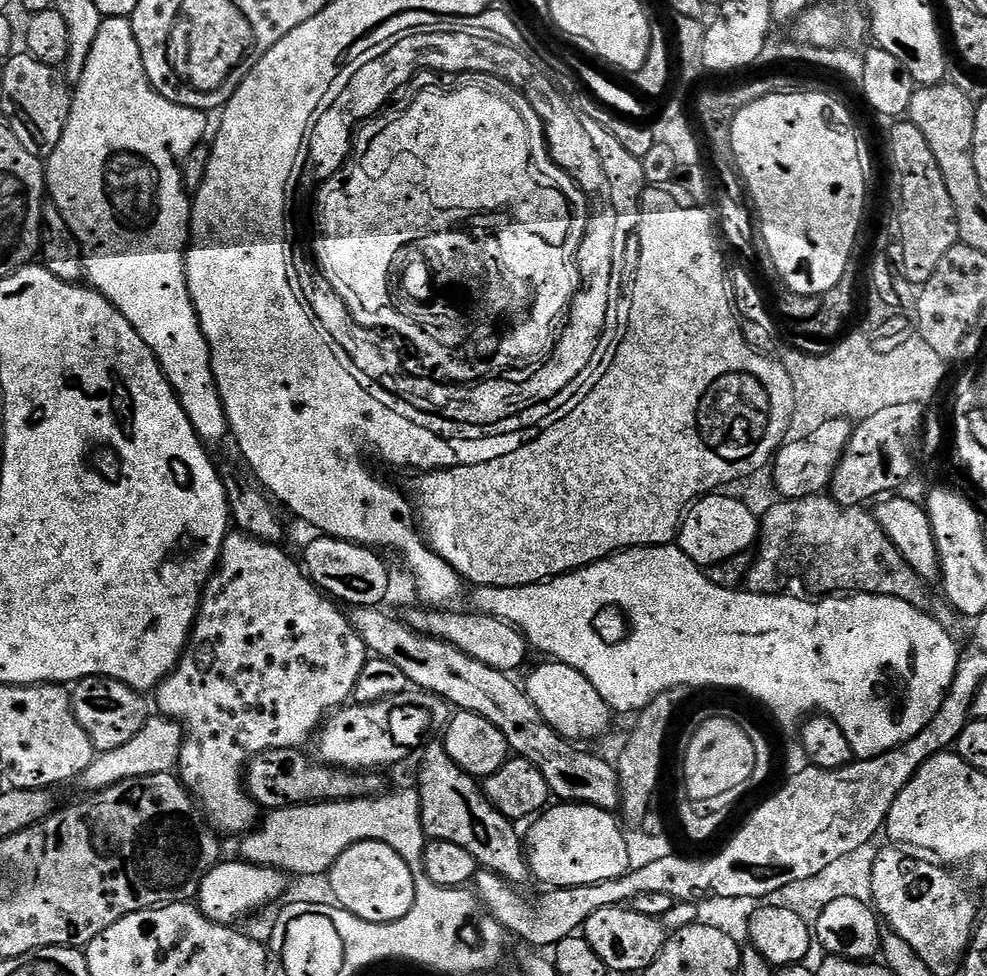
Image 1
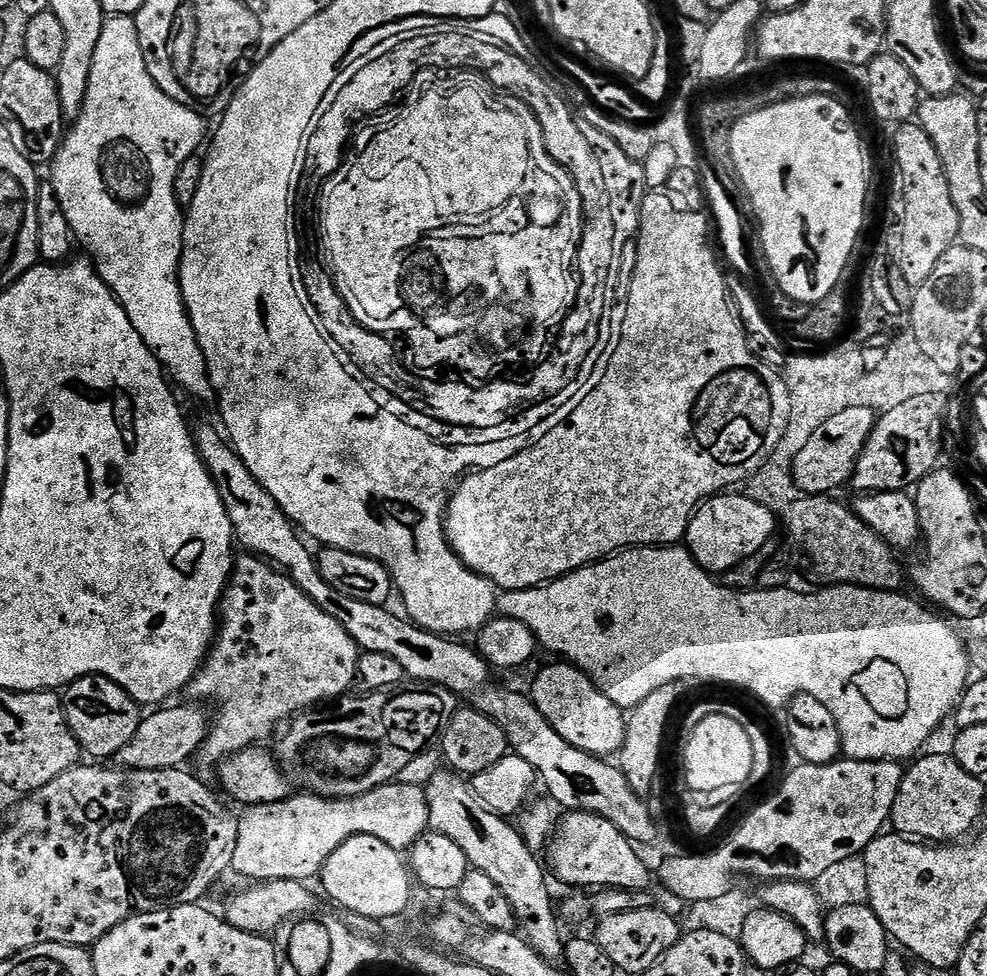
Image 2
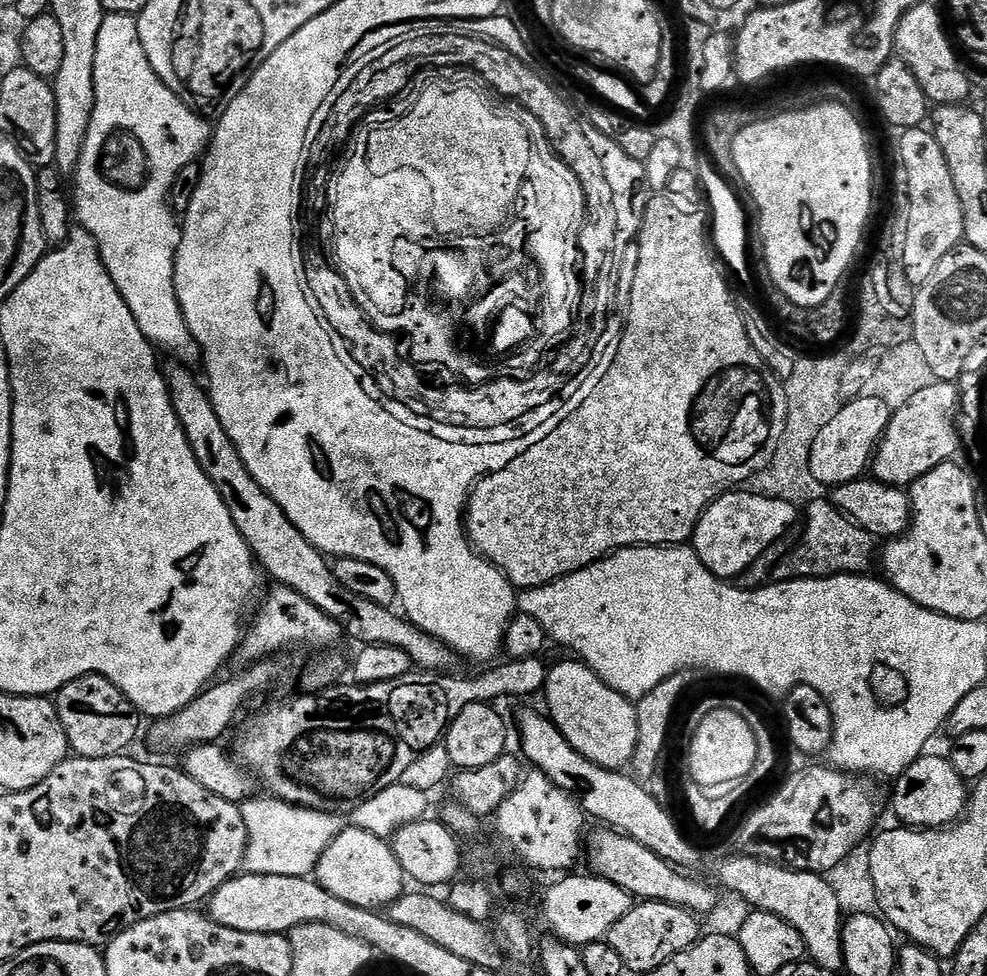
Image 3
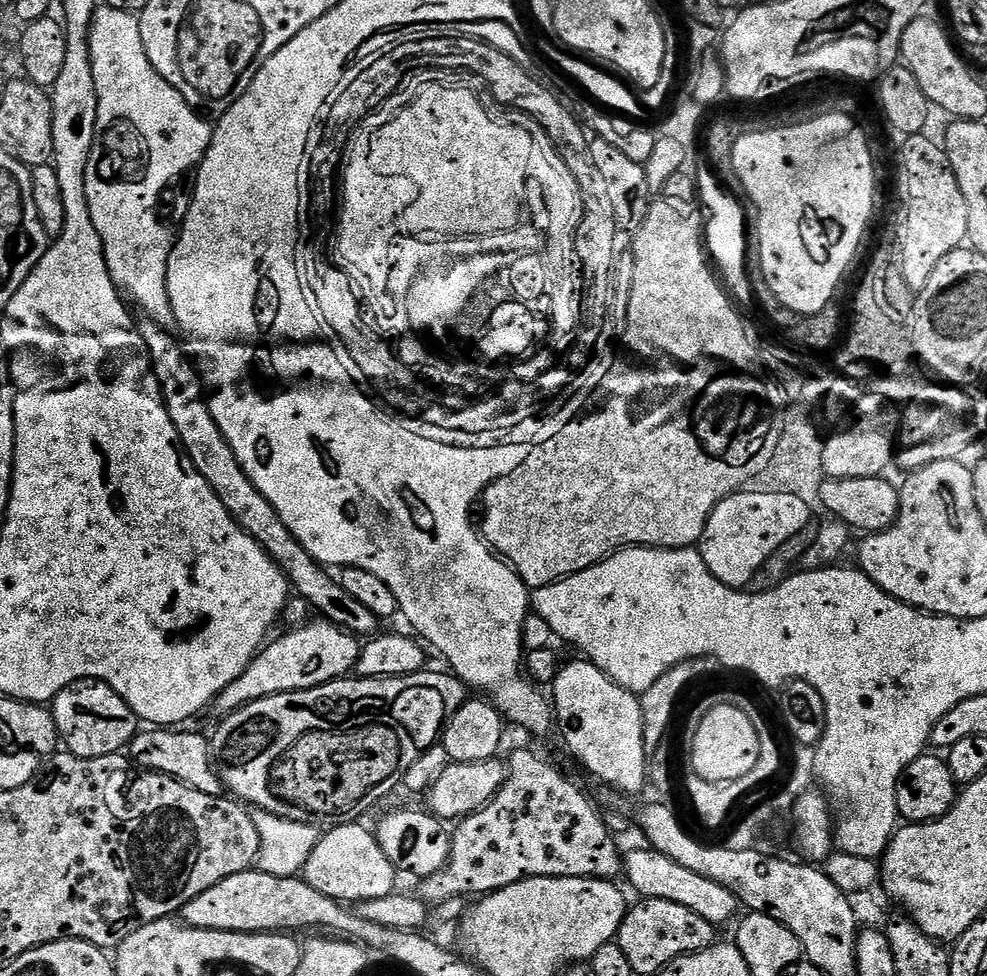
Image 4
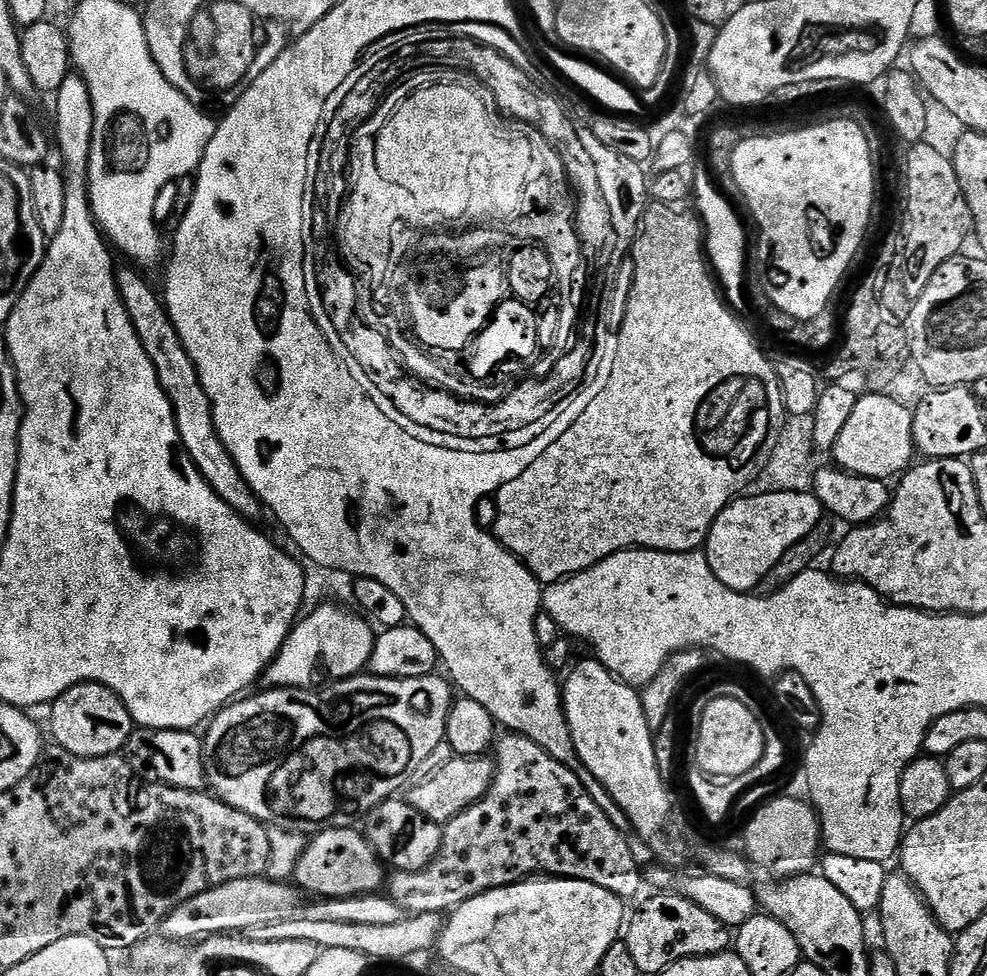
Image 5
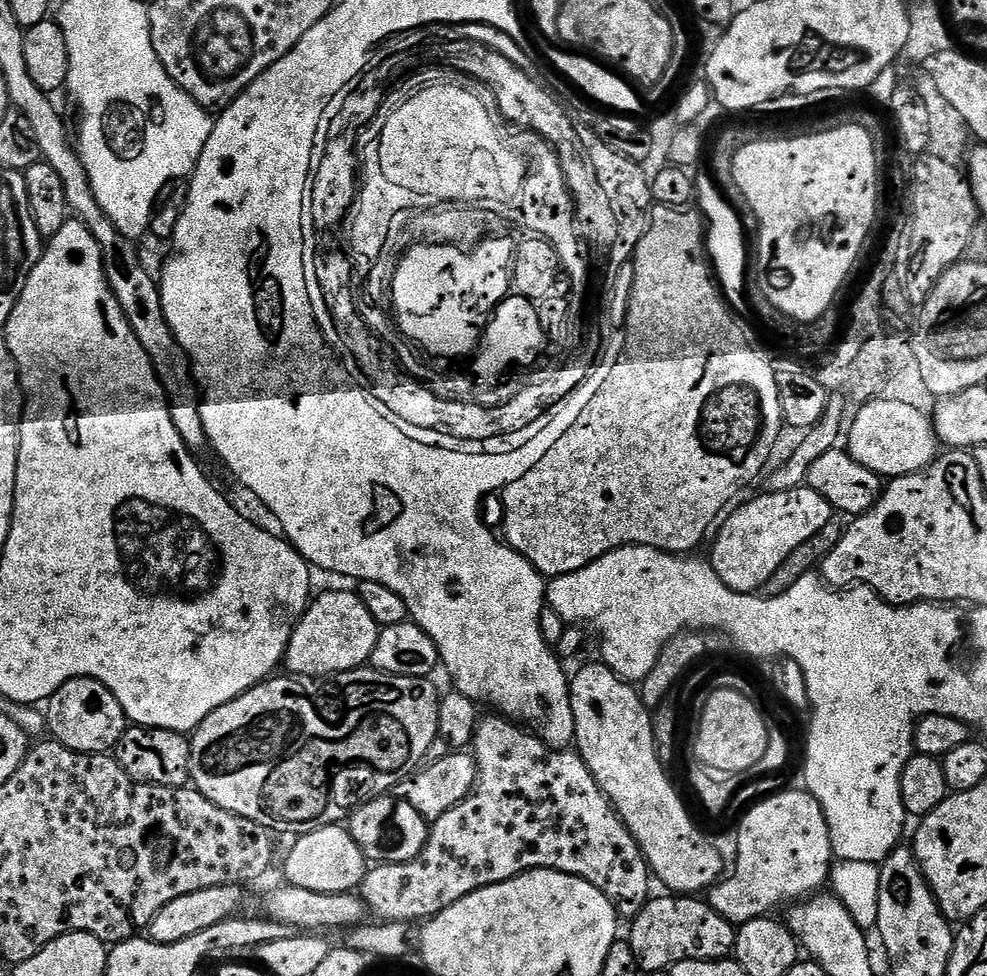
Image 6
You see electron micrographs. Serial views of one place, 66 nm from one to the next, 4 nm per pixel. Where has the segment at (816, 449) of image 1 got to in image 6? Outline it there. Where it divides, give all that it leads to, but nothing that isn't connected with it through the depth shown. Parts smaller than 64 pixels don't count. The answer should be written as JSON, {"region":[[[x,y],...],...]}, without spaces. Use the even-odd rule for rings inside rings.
{"region":[[[886,399],[869,400],[855,409],[854,426],[846,437],[846,451],[866,470],[882,478],[909,476],[927,468],[938,455],[933,421],[916,404]]]}

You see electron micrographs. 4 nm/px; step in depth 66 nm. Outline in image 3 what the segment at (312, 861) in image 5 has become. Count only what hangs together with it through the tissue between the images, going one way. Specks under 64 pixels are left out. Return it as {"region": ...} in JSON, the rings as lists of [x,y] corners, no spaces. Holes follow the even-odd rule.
{"region":[[[348,826],[338,834],[321,856],[314,879],[342,902],[373,910],[387,909],[406,891],[406,877],[391,843],[364,829]],[[405,884],[405,885],[404,885]]]}

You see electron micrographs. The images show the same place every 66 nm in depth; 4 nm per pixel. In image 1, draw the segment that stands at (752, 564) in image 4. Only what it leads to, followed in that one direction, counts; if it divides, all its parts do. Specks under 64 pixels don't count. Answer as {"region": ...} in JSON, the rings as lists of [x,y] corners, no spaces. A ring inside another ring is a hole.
{"region":[[[709,494],[699,497],[685,511],[680,521],[678,546],[695,564],[709,566],[726,562],[734,555],[749,551],[760,535],[760,520],[741,500],[731,494]]]}

